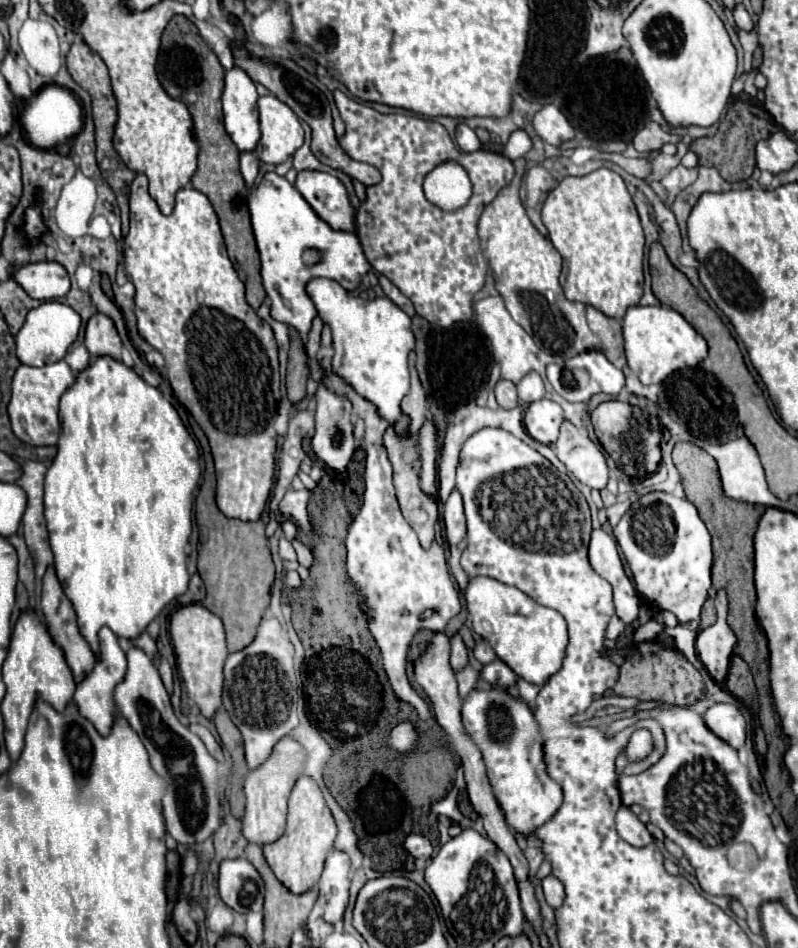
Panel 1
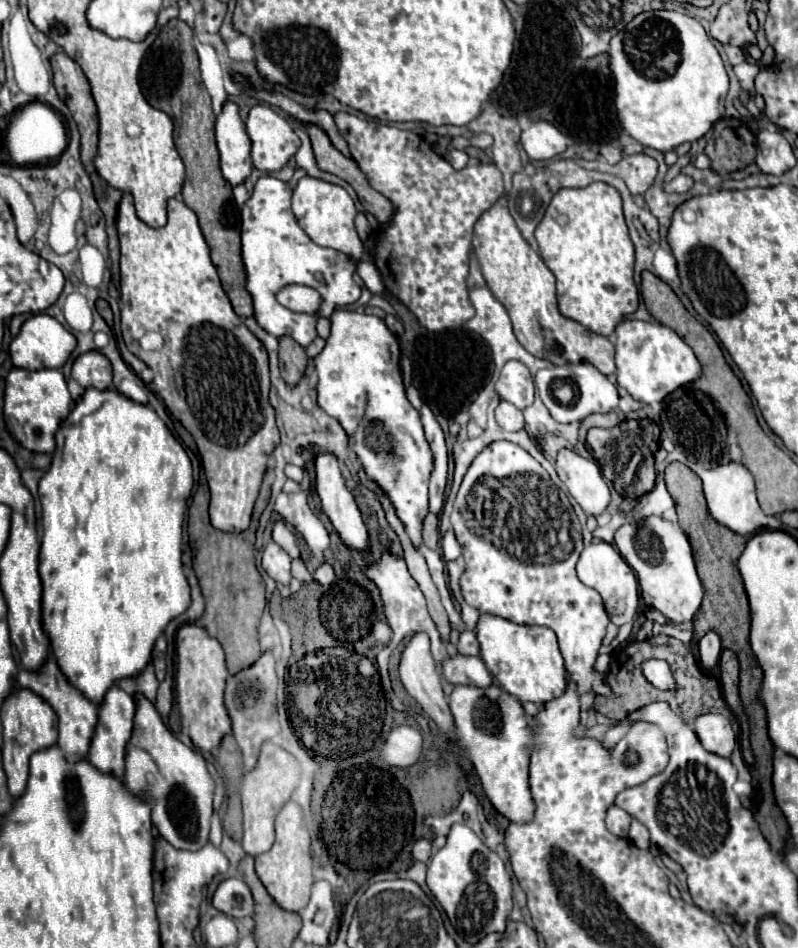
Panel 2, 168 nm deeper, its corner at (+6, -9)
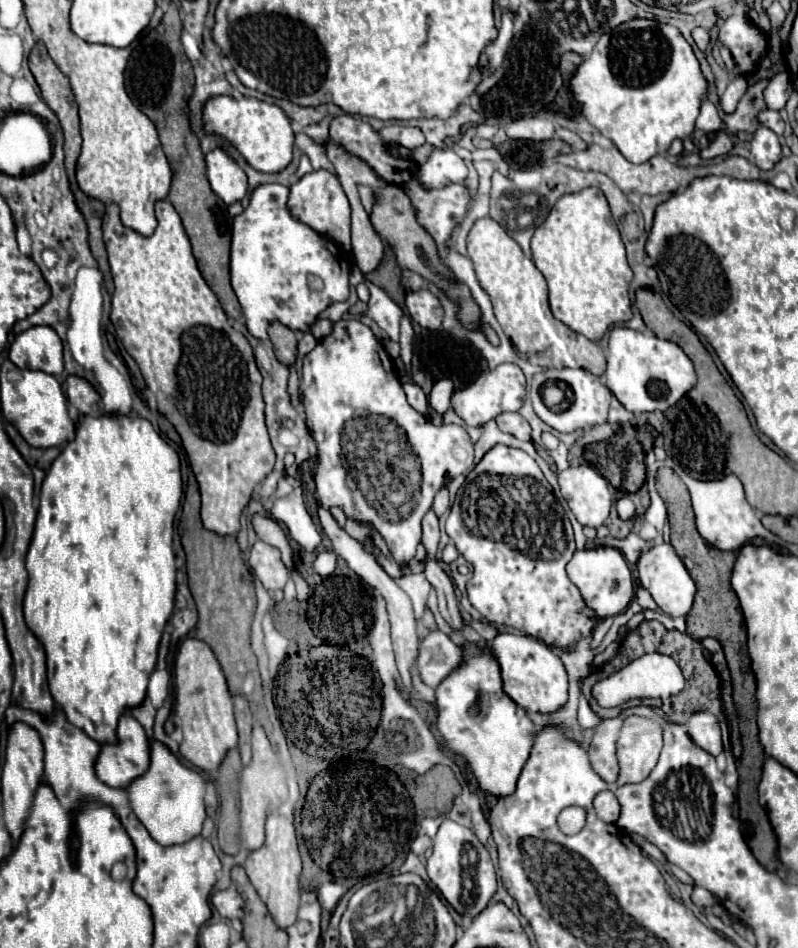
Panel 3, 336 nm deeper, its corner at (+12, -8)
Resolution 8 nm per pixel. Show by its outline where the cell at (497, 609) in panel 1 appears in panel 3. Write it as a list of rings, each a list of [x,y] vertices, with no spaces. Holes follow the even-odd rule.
[[[500,632],[490,644],[492,656],[500,664],[504,692],[526,712],[554,712],[568,700],[568,674],[562,660],[542,642],[516,632]]]

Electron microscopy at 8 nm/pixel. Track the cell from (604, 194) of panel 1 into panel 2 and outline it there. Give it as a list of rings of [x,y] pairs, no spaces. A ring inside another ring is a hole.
[[[592,183],[582,189],[560,189],[536,229],[536,241],[546,267],[556,277],[558,309],[564,317],[608,337],[624,315],[638,309],[634,245],[614,187]]]

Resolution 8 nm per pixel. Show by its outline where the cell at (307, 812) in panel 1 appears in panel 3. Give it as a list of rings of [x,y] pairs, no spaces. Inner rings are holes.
[[[270,814],[266,820],[266,842],[262,848],[250,852],[250,856],[244,862],[244,870],[256,888],[258,896],[266,904],[268,912],[272,914],[274,922],[280,928],[288,928],[294,924],[298,906],[300,906],[300,872],[302,872],[302,860],[298,852],[298,840],[294,832],[294,824],[290,818],[280,816],[280,814]]]

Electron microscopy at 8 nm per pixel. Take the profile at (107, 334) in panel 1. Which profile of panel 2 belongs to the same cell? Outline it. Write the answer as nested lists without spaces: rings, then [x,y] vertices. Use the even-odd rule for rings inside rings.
[[[90,351],[86,355],[80,355],[74,361],[74,365],[72,365],[72,377],[84,389],[94,387],[94,389],[106,391],[106,389],[112,387],[112,365],[98,351]]]

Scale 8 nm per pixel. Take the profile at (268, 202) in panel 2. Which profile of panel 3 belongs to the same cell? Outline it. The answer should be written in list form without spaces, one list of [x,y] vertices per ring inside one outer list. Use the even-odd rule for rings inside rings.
[[[258,184],[248,208],[232,222],[230,280],[252,336],[268,339],[268,326],[280,322],[294,332],[308,332],[322,310],[350,296],[350,264],[346,252],[306,224],[294,220],[286,208],[288,188]]]

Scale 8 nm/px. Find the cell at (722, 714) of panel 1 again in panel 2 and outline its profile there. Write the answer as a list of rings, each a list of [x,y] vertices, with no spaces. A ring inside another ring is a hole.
[[[704,713],[694,721],[694,731],[706,751],[720,757],[732,755],[736,747],[736,737],[728,717],[720,713]]]

